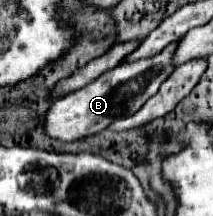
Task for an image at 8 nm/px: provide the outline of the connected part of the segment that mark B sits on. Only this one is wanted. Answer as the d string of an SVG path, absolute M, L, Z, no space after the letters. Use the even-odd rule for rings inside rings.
M169 45L161 53L135 61L135 63L121 63L111 71L105 71L101 77L97 77L93 83L85 85L83 89L77 89L57 101L51 103L49 113L45 113L43 121L43 133L57 141L77 141L81 137L95 135L103 129L107 129L115 119L133 115L149 97L157 93L161 83L171 75L173 67L173 53L177 49L175 45Z

